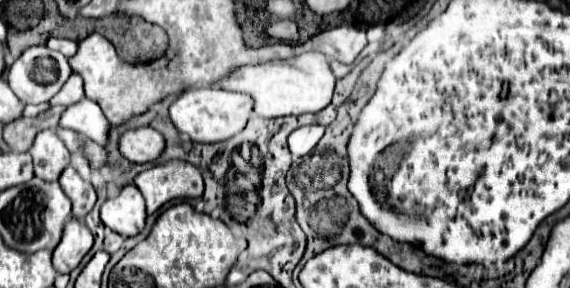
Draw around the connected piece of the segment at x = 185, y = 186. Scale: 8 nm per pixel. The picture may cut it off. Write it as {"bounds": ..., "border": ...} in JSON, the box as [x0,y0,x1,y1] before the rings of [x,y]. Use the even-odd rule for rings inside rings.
{"bounds":[135,160,203,214],"border":[[[169,160],[135,176],[135,186],[147,202],[147,214],[175,198],[203,196],[203,176],[197,166],[183,160]]]}

